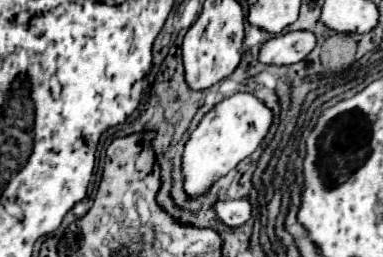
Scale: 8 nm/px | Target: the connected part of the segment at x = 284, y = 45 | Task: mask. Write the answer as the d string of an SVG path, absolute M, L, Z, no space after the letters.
M291 31L285 35L275 35L263 45L259 61L267 65L299 63L313 51L315 43L317 39L311 31Z

